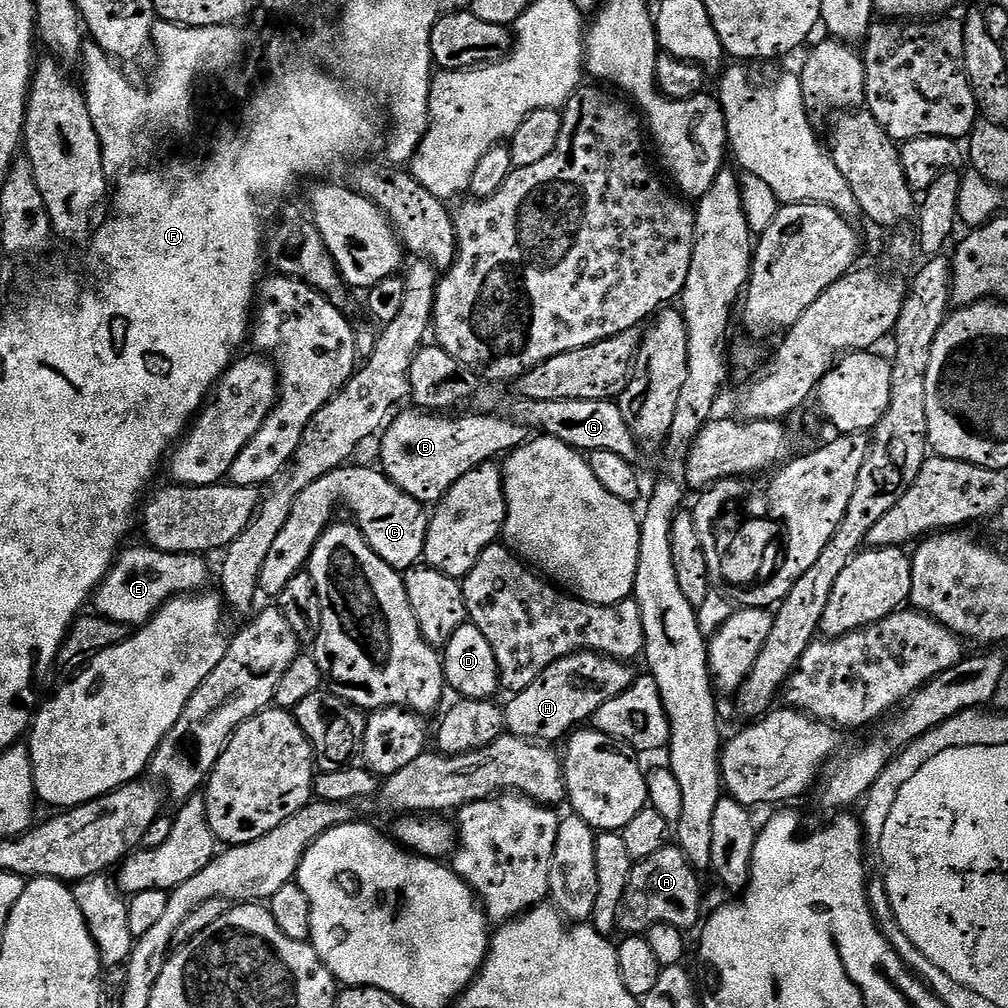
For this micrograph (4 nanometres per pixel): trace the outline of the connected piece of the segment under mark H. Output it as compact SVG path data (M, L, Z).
M575 652L566 658L558 658L526 690L515 693L509 704L503 705L504 726L511 735L539 742L545 746L555 745L555 740L563 741L580 724L591 721L599 708L606 706L610 698L618 698L634 679L633 665L613 656L604 656L600 652Z

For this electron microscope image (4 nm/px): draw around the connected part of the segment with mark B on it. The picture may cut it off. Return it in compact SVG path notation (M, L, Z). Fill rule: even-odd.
M424 410L401 411L400 417L389 428L384 429L379 437L380 464L385 476L392 480L410 498L414 498L425 506L435 506L443 500L444 495L470 470L474 470L480 464L487 464L497 459L496 455L513 452L529 439L529 429L523 428L509 420L507 415L492 416L496 414L476 414L480 416L468 416L472 414L460 414L455 418L445 418L440 414L429 414Z

